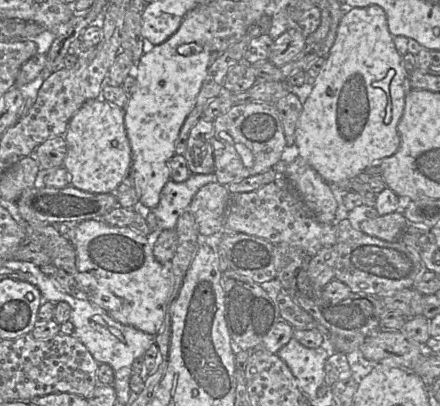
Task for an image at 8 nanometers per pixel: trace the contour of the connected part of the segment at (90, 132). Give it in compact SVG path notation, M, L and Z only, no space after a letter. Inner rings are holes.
M98 98L85 102L71 118L63 135L67 144L63 167L70 175L70 185L90 193L115 193L132 165L124 115L124 109Z

